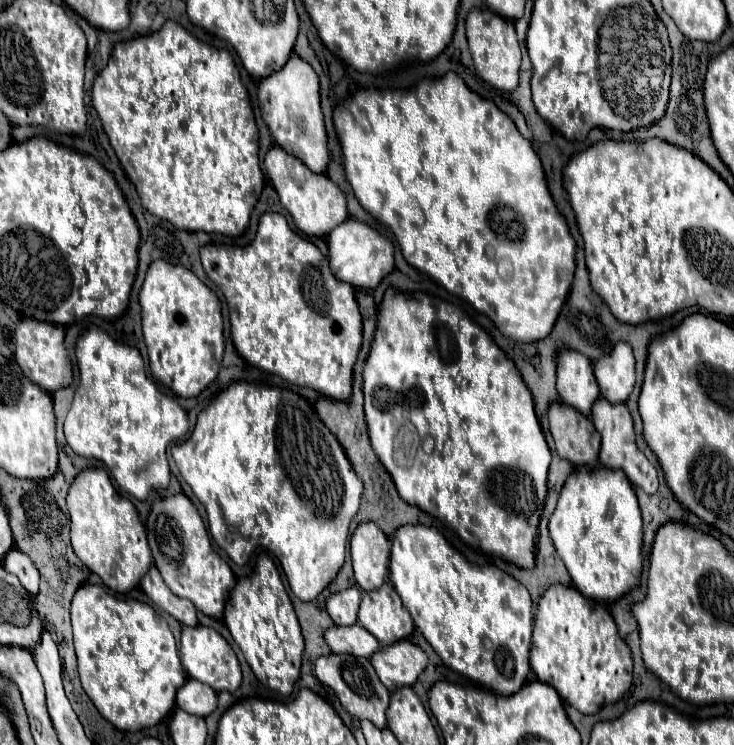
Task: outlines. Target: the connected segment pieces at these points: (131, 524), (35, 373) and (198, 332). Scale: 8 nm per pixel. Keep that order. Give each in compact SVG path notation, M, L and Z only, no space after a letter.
M102 468L82 470L70 486L68 512L72 522L72 548L76 556L102 578L114 592L128 592L152 566L152 554L146 540L146 528L138 518L134 504L118 495L110 476Z
M24 318L14 334L16 350L14 358L22 372L26 372L28 380L38 384L46 392L56 392L64 386L70 386L72 382L72 362L70 354L64 346L64 328L50 324L50 322L40 322L34 318Z
M152 262L140 290L140 306L152 376L176 396L198 396L216 380L224 354L218 296L190 270L166 262Z

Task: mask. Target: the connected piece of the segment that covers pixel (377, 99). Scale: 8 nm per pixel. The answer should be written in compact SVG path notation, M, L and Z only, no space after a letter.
M448 72L442 78L422 80L412 90L380 90L380 92L374 88L360 90L342 106L336 108L334 124L338 128L338 136L342 144L346 178L358 202L362 204L366 212L370 212L374 218L378 218L382 224L386 224L394 232L400 244L402 256L410 266L414 266L418 272L432 276L448 292L470 302L478 312L486 314L504 336L514 338L518 342L536 342L548 336L572 286L574 268L576 268L576 262L574 262L576 242L572 234L568 232L568 224L564 216L558 212L554 198L548 192L538 154L534 152L532 144L518 132L516 124L512 122L508 114L504 114L492 100L484 100L478 94L474 94L462 82L462 78L458 78L454 72Z

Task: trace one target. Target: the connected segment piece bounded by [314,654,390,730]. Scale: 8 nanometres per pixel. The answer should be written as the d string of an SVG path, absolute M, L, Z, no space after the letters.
M328 654L328 656L320 656L314 662L314 674L316 678L334 690L334 694L338 696L340 706L354 718L358 720L370 720L376 728L384 728L386 726L386 708L390 702L390 692L386 690L386 686L378 680L372 664L368 658L356 658L350 654Z

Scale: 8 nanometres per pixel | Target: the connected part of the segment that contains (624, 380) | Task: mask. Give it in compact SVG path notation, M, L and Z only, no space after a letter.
M618 342L608 356L594 364L594 374L600 384L602 398L626 402L634 388L634 356L628 342Z

